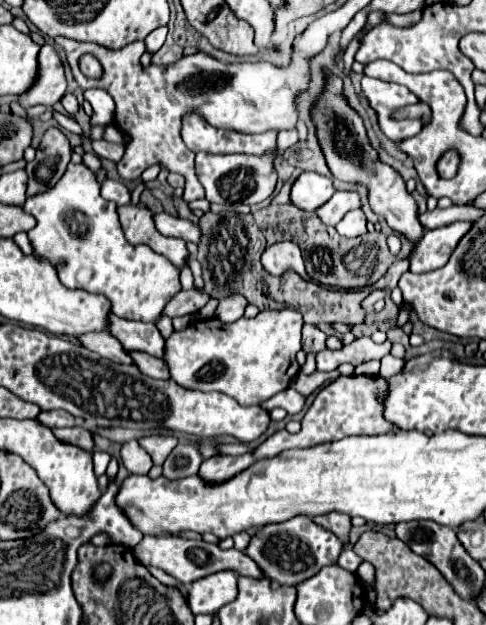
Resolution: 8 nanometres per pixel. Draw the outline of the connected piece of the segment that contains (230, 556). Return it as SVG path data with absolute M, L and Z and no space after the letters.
M145 536L141 540L141 544L137 544L137 548L133 548L133 554L141 564L157 566L157 568L165 570L167 574L171 574L173 578L177 578L179 582L183 582L185 586L189 586L191 582L205 578L209 574L221 572L221 570L233 570L239 576L261 578L261 570L257 568L257 564L253 564L253 560L249 560L249 556L245 556L243 552L239 552L235 548L221 550L217 544L207 544L203 540L185 540L185 538L177 538L177 536Z

